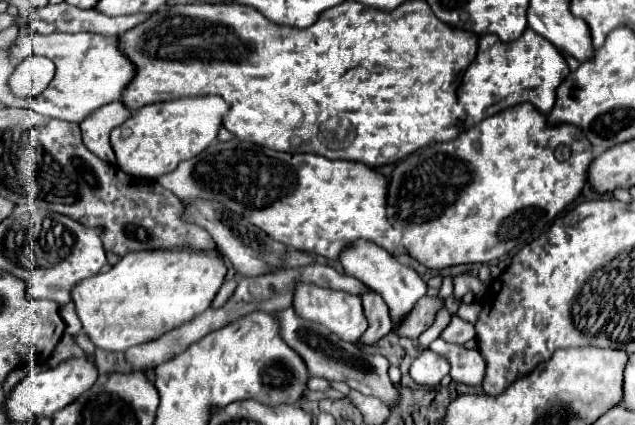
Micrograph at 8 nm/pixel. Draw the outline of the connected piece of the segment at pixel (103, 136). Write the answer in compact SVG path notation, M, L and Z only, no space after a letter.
M113 101L105 107L99 107L97 111L93 111L93 115L87 115L85 121L79 123L83 131L83 143L103 161L115 163L115 153L109 143L109 133L121 123L125 123L129 117L131 111L121 101Z

